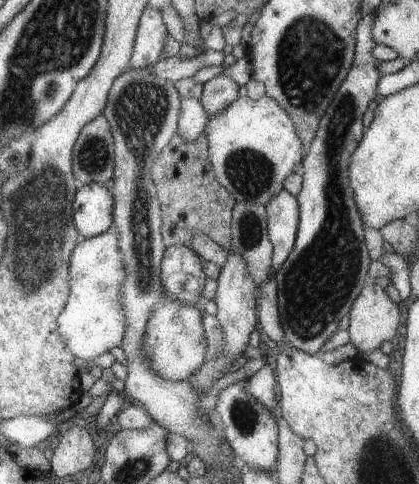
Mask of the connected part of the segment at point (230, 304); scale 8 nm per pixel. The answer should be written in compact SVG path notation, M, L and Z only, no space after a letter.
M228 252L226 261L220 266L220 273L216 282L217 286L214 294L215 316L223 333L224 344L217 355L204 362L185 379L191 387L199 387L201 392L203 389L208 389L217 378L226 372L223 369L227 364L231 364L235 358L242 356L249 334L254 329L257 329L257 288L252 281L251 275L248 273L246 262L239 255Z

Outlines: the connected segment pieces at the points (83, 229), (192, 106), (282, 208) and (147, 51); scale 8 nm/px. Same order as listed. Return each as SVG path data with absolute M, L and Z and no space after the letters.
M80 185L72 200L72 219L81 239L97 236L112 226L113 195L104 185Z
M182 97L178 108L178 125L176 133L185 142L195 140L208 122L208 116L201 106L200 99L193 97Z
M285 189L276 192L264 206L266 229L272 244L271 268L274 272L293 248L298 223L297 199Z
M146 4L138 18L129 64L126 68L150 67L156 63L159 52L163 51L165 39L169 37L166 29L161 11Z

